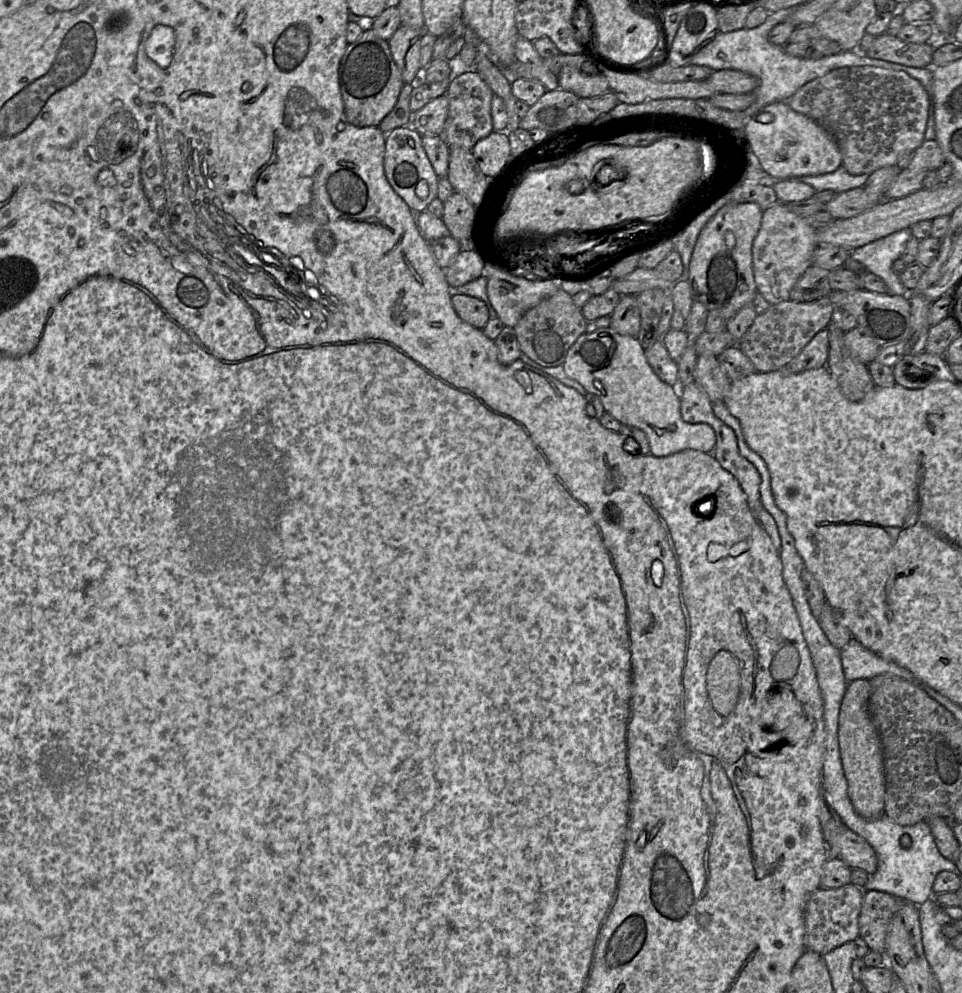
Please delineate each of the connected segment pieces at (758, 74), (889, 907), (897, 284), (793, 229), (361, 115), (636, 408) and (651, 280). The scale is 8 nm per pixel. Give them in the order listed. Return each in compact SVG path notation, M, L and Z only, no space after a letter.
M792 8L781 9L769 14L766 21L760 26L752 29L745 27L732 32L719 32L714 39L698 51L692 59L691 64L710 67L714 71L733 69L755 76L758 86L752 92L755 101L744 110L746 123L764 106L777 102L787 101L799 88L806 83L826 75L828 72L842 67L874 66L885 69L904 71L911 77L917 79L925 88L929 97L928 118L924 140L935 140L935 117L934 117L934 95L933 95L933 73L932 67L915 68L893 62L887 62L870 57L860 57L849 51L838 54L823 56L818 59L803 59L788 55L781 46L769 42L768 35L772 28L779 23L786 22L791 15Z
M864 891L859 915L859 936L871 951L884 953L885 940L895 913L909 901L887 892Z
M909 228L902 229L855 248L851 251L851 258L861 262L870 272L882 278L888 287L888 294L908 295L909 292L893 271L892 265L900 258L907 241L912 236Z
M777 200L763 211L761 226L752 244L752 266L757 291L771 305L790 300L792 288L812 265L816 247L815 228Z
M363 30L360 37L348 44L339 65L339 85L344 103L347 121L356 127L378 127L380 122L395 106L404 86L401 74L396 66L388 42L377 37L372 30Z
M610 326L592 333L585 332L569 348L563 364L566 374L578 381L589 393L597 395L607 413L620 423L637 427L645 432L650 444L650 454L665 457L685 449L713 453L716 434L708 423L687 423L681 416L681 401L677 388L663 382L649 365L645 349L637 337L616 332Z
M637 267L630 274L615 279L611 288L620 295L637 295L645 290L659 288L669 291L676 282L670 282L658 275L655 269Z

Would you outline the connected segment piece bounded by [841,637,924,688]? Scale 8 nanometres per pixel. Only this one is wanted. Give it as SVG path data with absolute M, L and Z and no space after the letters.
M853 637L841 650L841 660L848 684L856 679L871 679L881 674L897 676L919 688L921 688L921 684L924 684L908 669L880 657Z

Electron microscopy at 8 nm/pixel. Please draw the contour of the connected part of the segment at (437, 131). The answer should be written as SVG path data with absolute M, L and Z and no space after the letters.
M441 95L416 112L411 112L412 126L421 135L440 135L448 115L449 101Z

